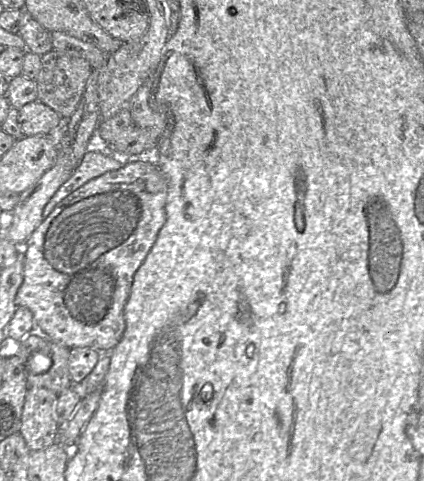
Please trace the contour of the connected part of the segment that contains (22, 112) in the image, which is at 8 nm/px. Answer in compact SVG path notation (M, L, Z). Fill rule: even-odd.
M36 100L18 109L18 122L24 136L48 135L64 119L52 108Z

